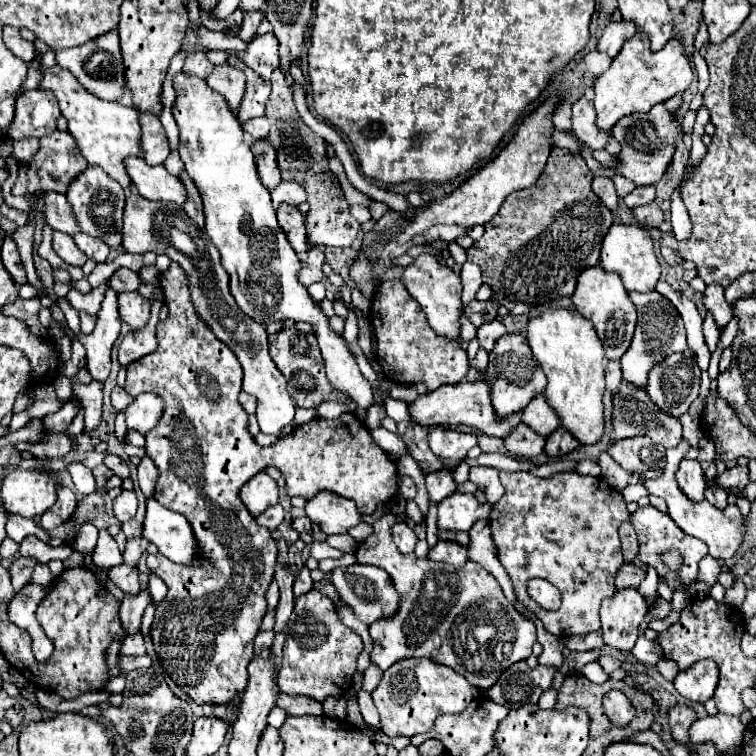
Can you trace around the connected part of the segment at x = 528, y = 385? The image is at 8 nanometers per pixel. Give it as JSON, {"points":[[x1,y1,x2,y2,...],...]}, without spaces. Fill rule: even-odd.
{"points":[[508,334,496,342,494,350,490,352,490,362,486,368,486,382,492,388,490,398,492,398,492,406,496,410,498,420,504,420,506,416,512,416,524,410,532,398,540,396,546,390,546,376,540,368,540,362,532,356,526,336]]}

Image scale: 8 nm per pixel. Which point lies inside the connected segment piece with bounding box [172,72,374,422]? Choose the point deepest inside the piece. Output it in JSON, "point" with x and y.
{"point":[263,267]}

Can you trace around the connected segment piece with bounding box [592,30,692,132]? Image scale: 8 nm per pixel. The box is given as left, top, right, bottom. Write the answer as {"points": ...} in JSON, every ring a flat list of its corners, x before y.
{"points":[[640,30,622,46,620,54,612,60,610,68,600,74,594,82,594,108,598,112,596,126,604,132,610,132,612,126,634,112,648,112,654,104,664,102,678,92,690,88,692,82,692,68,688,56,682,52,678,42,668,42,662,50,650,52,648,36]]}

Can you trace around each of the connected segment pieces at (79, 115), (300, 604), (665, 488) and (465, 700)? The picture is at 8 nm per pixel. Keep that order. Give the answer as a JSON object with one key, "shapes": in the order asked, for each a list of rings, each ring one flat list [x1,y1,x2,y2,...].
{"shapes":[[[60,66,42,70,40,88,54,92,54,96,58,98,62,116,68,120,68,132,74,136,78,150,86,158,86,162,90,166,100,166,110,178,120,182,122,188,128,188,130,178,124,172,122,160,126,156,142,156,138,110,126,108,120,102,106,102,106,100,92,96,84,86,76,82,76,78,68,70]],[[310,590,294,600,288,638,282,652,282,666,278,672,280,692,290,696,308,696,318,702,324,702,330,696,342,698,352,686,356,660,362,648,362,638,340,622,334,602,320,590]],[[682,440,682,446,676,446,676,448,672,448,672,450,666,450,666,468,662,470,662,476,650,478,650,480,640,478,638,482,640,482,650,494,660,496,660,498,666,500,666,504,668,504,668,514,672,516,672,520,676,522,676,526,678,526,680,530,684,530,684,534,694,536,694,538,700,538,700,540,708,546,712,558,716,558,716,560,728,560,728,558,732,558,732,556,736,554,736,550,738,550,740,544,742,544,742,538,746,536,744,518,742,518,742,514,740,514,740,510,738,510,736,504,730,504,726,510,720,510,720,508,712,506,708,500,704,500,704,502,700,502,700,504,690,502,690,500,680,492,680,488,678,488,678,484,676,484,676,468,678,468,680,460,686,456,688,448,690,448,690,446,688,446,688,440]],[[406,658,396,662,384,672,378,688,372,692,374,706,380,712,382,732,386,736,408,738,420,732,428,732,440,714,462,712,476,696,480,696,480,690,472,686,464,676,426,658]]]}

